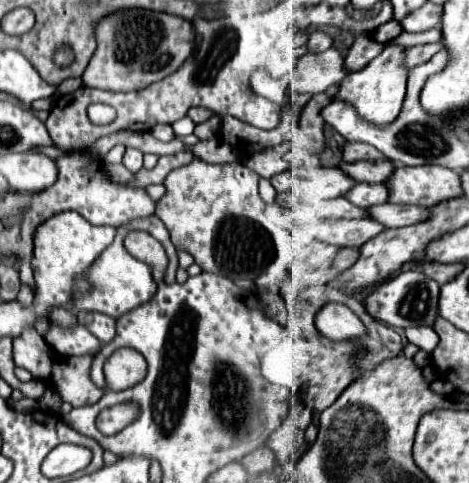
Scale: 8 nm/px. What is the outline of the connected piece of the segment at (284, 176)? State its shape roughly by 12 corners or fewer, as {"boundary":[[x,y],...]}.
{"boundary":[[282,172],[270,178],[278,192],[292,188],[292,174]]}

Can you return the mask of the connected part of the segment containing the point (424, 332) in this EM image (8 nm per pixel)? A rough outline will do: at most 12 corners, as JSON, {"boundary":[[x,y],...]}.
{"boundary":[[406,328],[406,338],[428,354],[438,346],[432,328]]}

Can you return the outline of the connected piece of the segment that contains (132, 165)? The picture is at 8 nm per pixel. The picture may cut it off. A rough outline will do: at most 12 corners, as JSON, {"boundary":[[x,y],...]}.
{"boundary":[[126,148],[124,166],[130,172],[142,168],[142,152]]}

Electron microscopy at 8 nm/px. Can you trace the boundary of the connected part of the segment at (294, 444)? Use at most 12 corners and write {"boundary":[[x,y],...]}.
{"boundary":[[294,400],[286,422],[268,438],[280,464],[308,448],[304,430],[312,412]]}

